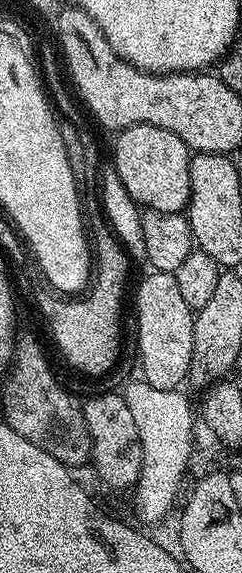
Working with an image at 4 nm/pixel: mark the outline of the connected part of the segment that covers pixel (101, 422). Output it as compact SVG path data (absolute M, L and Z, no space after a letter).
M100 393L83 402L83 413L86 427L89 429L91 441L91 468L96 468L96 473L112 489L131 490L140 478L140 472L144 466L142 455L142 439L138 435L138 427L134 424L134 415L130 407L126 407L126 399L119 393Z

